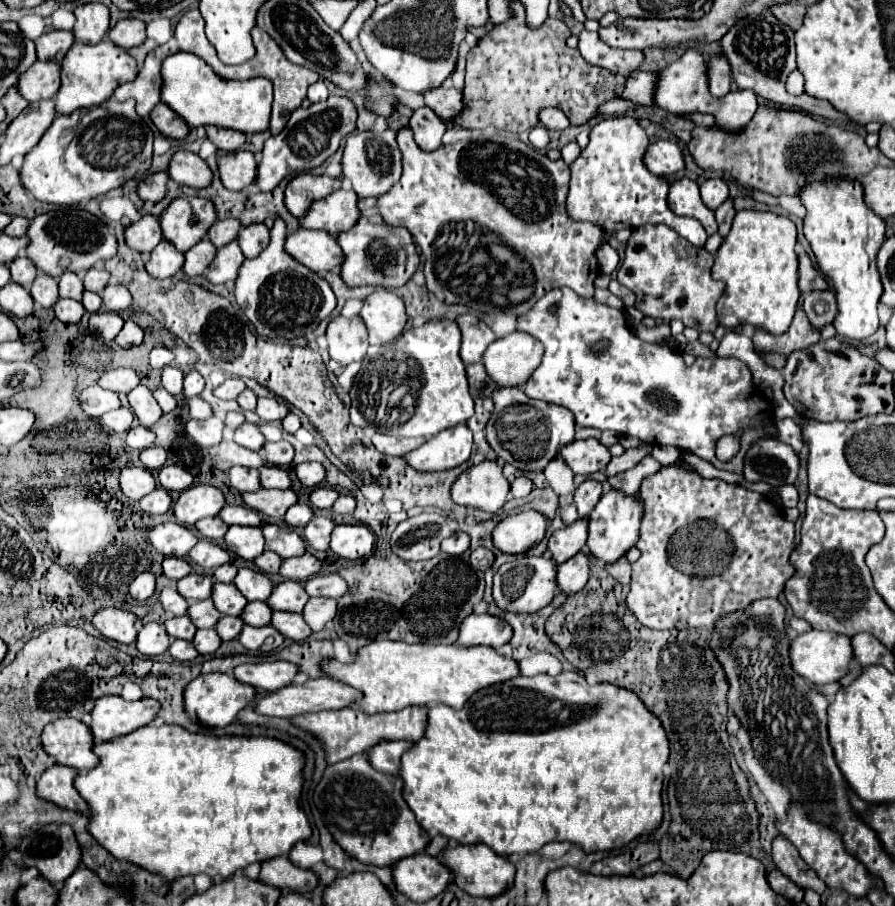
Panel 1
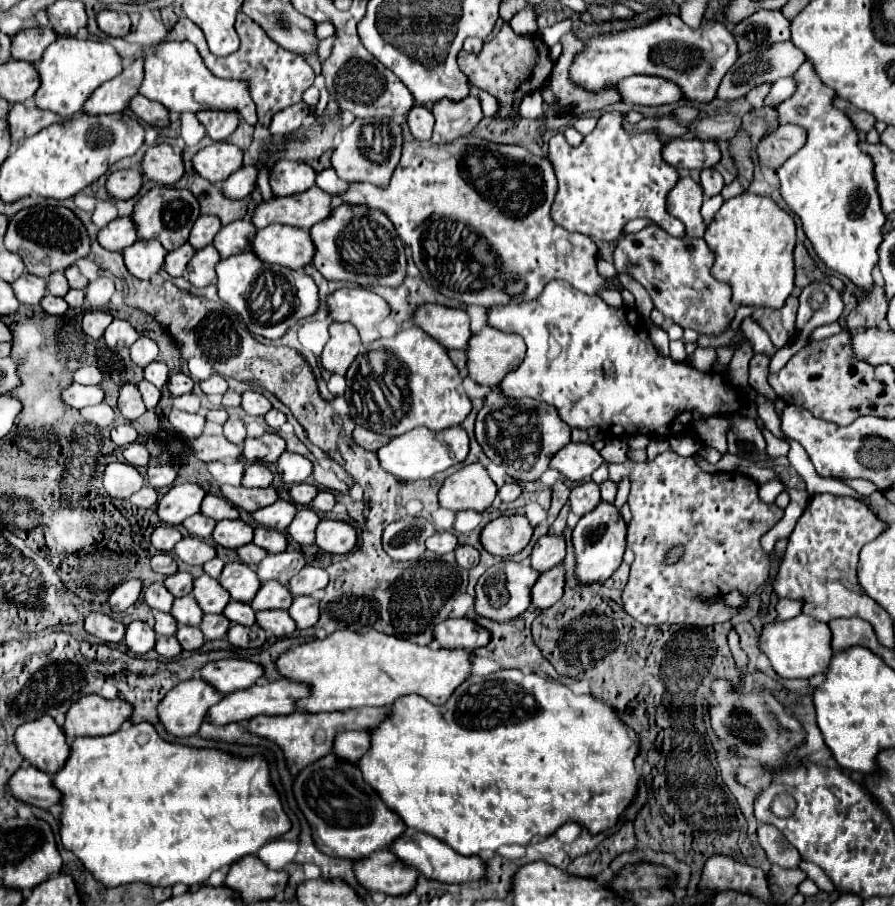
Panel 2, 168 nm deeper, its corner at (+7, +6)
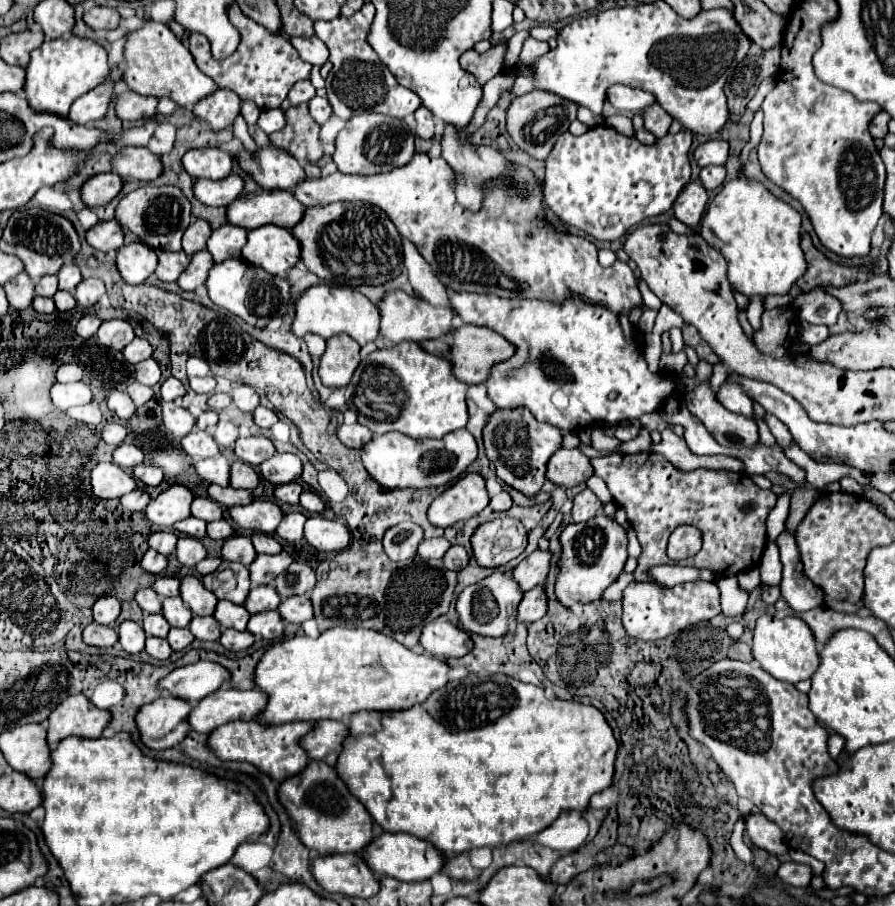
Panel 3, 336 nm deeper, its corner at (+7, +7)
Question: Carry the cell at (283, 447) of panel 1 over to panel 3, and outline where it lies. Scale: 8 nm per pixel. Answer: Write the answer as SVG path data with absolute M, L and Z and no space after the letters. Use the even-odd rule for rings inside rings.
M256 435L256 437L240 437L236 441L236 447L234 447L234 453L238 459L258 467L260 463L264 463L266 459L274 457L276 453L276 447L274 443L264 437L264 435Z

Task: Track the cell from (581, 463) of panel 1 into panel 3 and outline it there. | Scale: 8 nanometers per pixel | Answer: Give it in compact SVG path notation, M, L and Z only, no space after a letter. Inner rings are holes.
M558 449L548 461L546 477L562 487L572 487L588 481L594 471L590 459L580 449Z

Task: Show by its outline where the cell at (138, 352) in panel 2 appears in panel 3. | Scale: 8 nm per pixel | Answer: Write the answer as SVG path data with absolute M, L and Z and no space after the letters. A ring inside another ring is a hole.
M136 337L136 339L132 339L126 347L124 347L124 359L128 361L128 363L140 363L140 361L146 361L146 359L150 359L152 357L152 345L146 341L146 339L140 339L140 337Z

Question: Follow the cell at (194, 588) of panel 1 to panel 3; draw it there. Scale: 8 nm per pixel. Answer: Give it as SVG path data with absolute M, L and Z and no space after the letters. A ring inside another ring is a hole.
M158 577L152 585L162 597L174 597L180 591L180 579L178 577Z

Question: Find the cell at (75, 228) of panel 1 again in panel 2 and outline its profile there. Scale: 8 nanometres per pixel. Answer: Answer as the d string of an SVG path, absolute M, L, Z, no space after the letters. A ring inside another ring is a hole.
M32 206L10 218L4 246L22 256L30 274L48 278L52 272L64 272L78 258L84 258L90 252L90 238L72 210L64 206Z

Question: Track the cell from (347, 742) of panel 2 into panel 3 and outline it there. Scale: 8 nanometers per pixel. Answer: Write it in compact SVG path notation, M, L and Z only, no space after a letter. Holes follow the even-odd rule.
M320 721L316 727L300 741L310 759L334 765L342 753L342 739L348 735L346 723L342 721Z

